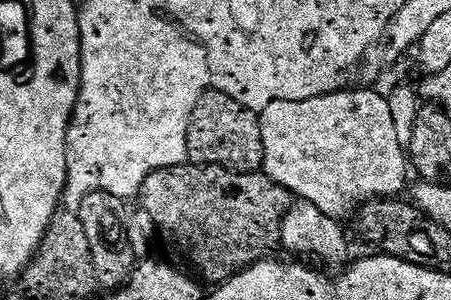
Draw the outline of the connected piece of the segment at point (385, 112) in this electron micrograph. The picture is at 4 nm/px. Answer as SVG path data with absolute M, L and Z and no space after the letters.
M367 88L347 91L330 92L301 102L274 100L258 113L263 143L263 175L280 184L292 197L317 206L317 210L338 221L371 200L398 197L409 173L409 156L397 142L388 97Z

